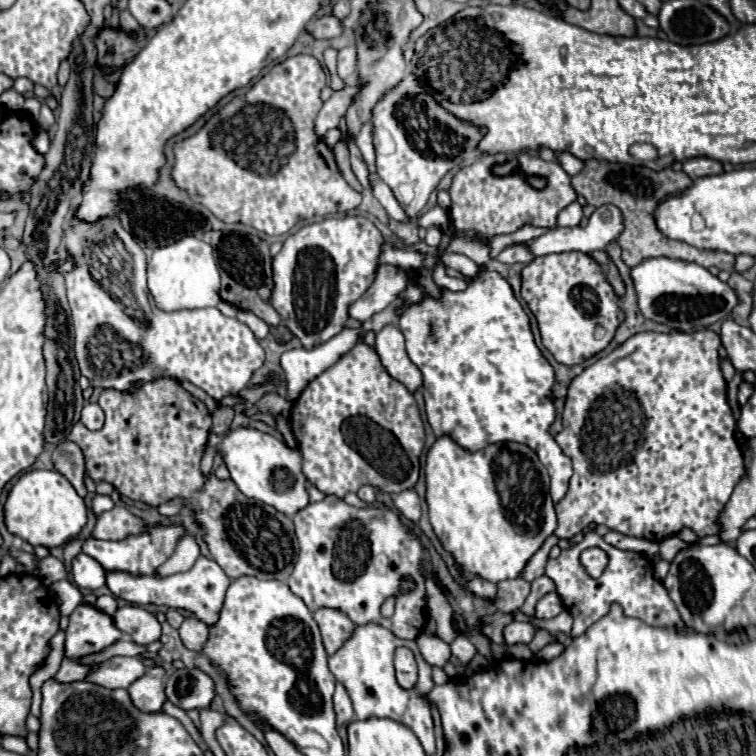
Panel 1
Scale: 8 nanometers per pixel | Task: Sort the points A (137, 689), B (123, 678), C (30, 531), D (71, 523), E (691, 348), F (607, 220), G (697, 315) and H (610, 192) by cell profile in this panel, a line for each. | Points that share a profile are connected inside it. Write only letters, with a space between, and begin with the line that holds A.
A
B
C D
E
F
G
H

